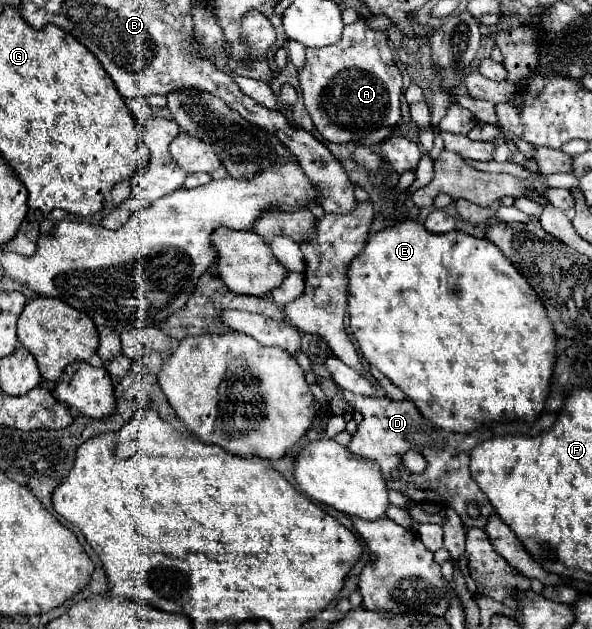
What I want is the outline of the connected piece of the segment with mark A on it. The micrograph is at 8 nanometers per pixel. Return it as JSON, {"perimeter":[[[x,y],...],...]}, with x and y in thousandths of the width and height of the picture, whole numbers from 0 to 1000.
{"perimeter":[[[606,27],[596,40],[583,40],[576,62],[556,75],[519,78],[519,100],[505,116],[505,135],[512,145],[515,170],[552,224],[590,227],[603,224],[644,202],[664,202],[674,196],[674,157],[677,157],[677,113],[664,97],[654,49],[627,46],[617,27]]]}

